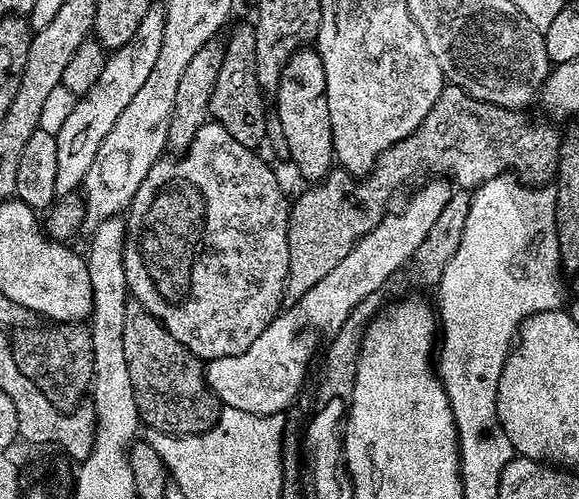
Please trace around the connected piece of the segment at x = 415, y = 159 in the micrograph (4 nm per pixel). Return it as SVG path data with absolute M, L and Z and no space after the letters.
M447 85L441 91L427 116L403 141L396 142L390 149L379 155L373 170L366 176L350 174L345 168L335 167L320 183L306 188L292 202L288 223L288 280L285 283L286 296L293 301L314 288L339 262L343 261L354 245L367 232L377 227L388 212L389 201L397 189L429 169L430 174L444 175L458 188L474 190L495 177L513 172L527 185L541 185L550 182L556 174L558 157L561 151L562 134L553 135L554 126L545 131L545 123L527 121L521 127L519 120L524 117L518 110L491 105L471 97L465 90Z

